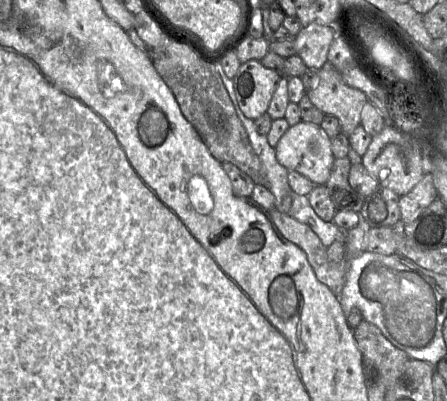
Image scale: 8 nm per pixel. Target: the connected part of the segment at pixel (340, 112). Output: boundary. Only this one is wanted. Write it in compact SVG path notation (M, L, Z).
M333 67L320 69L318 83L306 94L321 112L339 120L341 133L347 138L361 125L361 112L368 99L362 91L346 84Z

